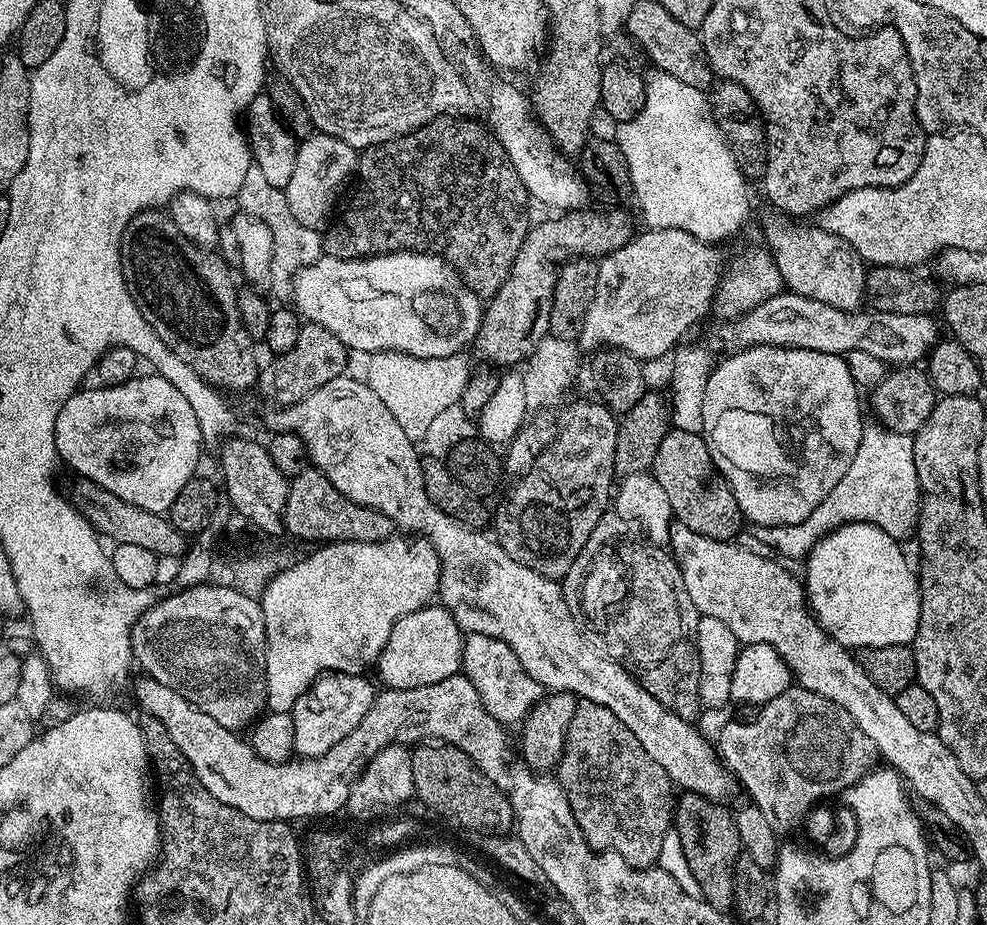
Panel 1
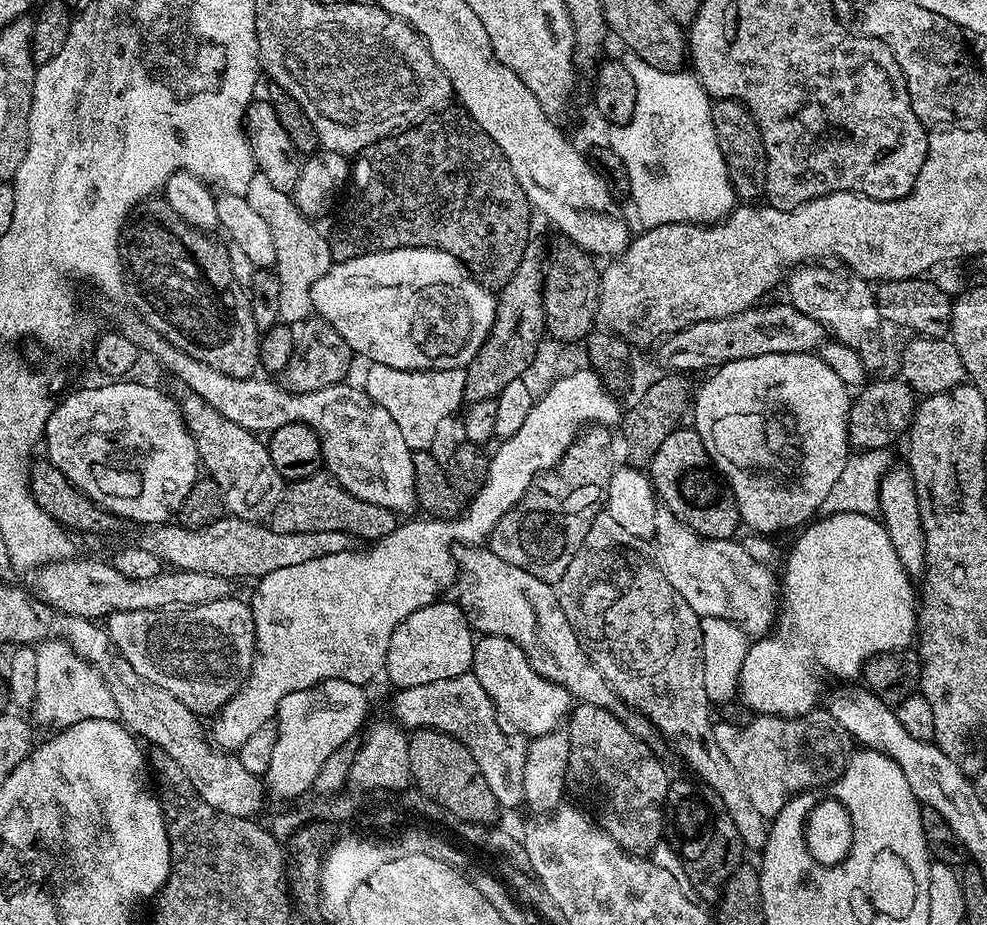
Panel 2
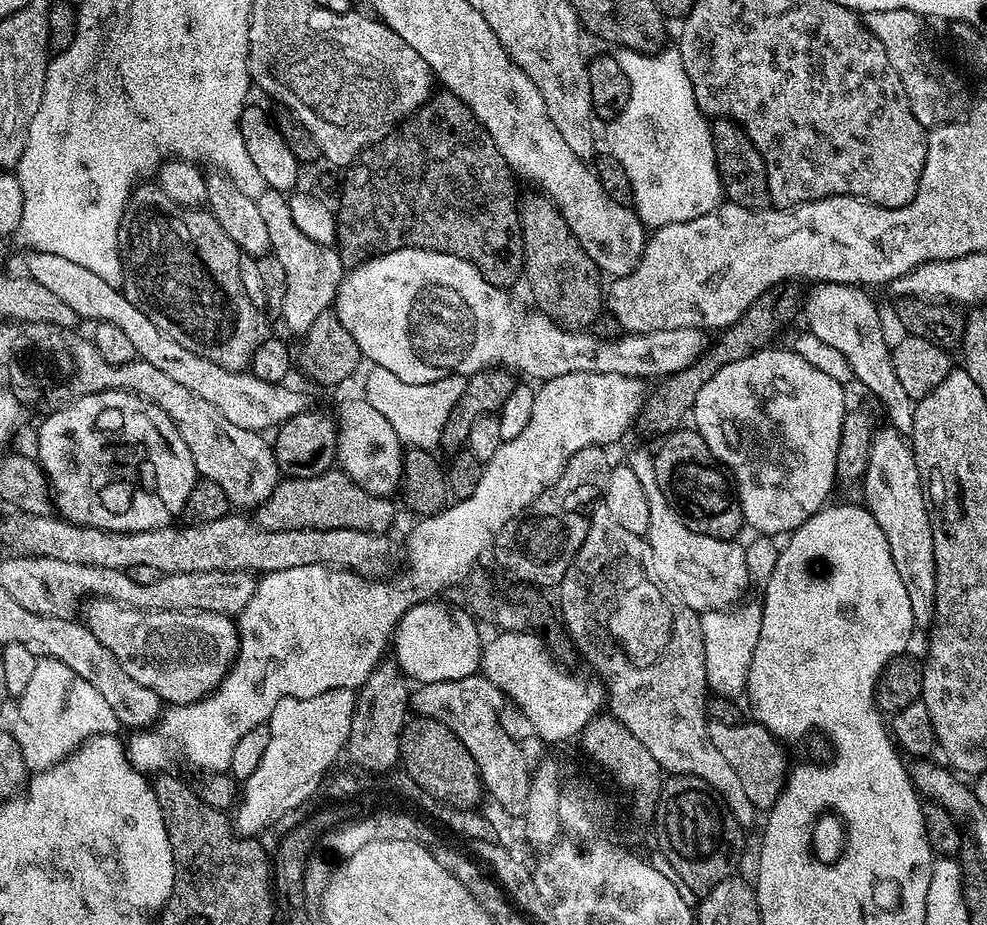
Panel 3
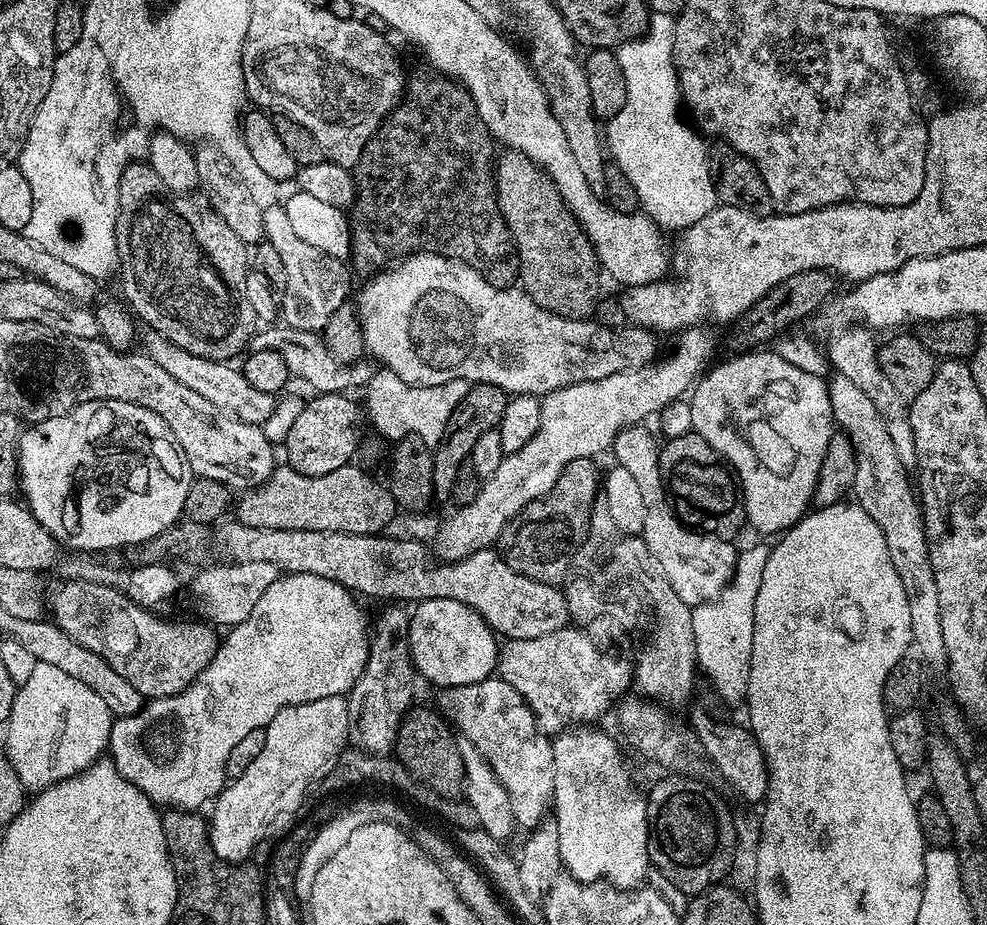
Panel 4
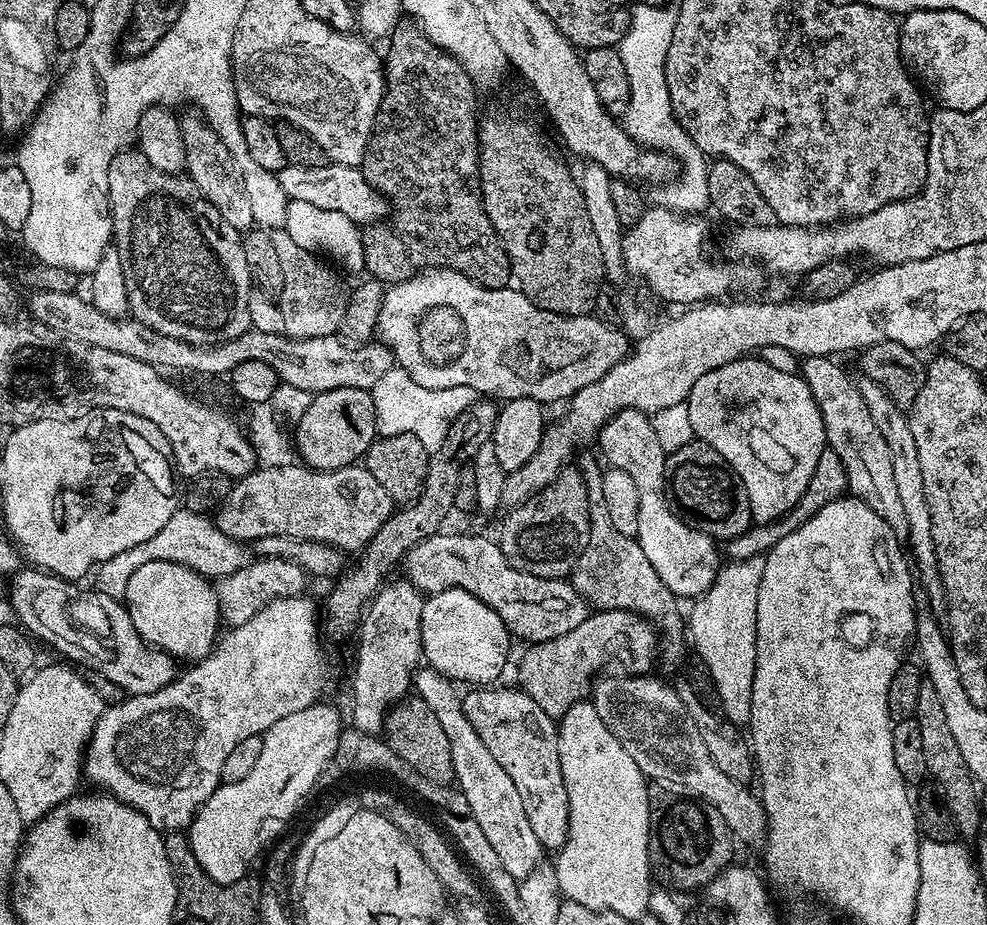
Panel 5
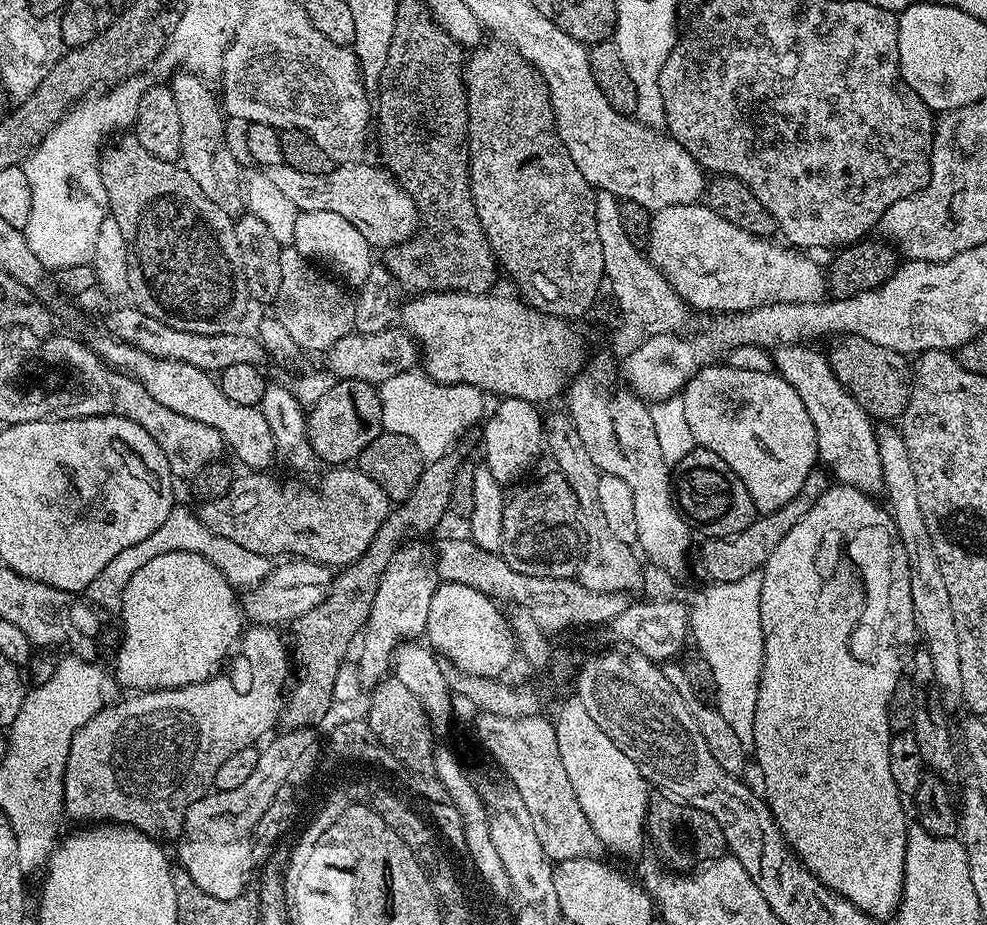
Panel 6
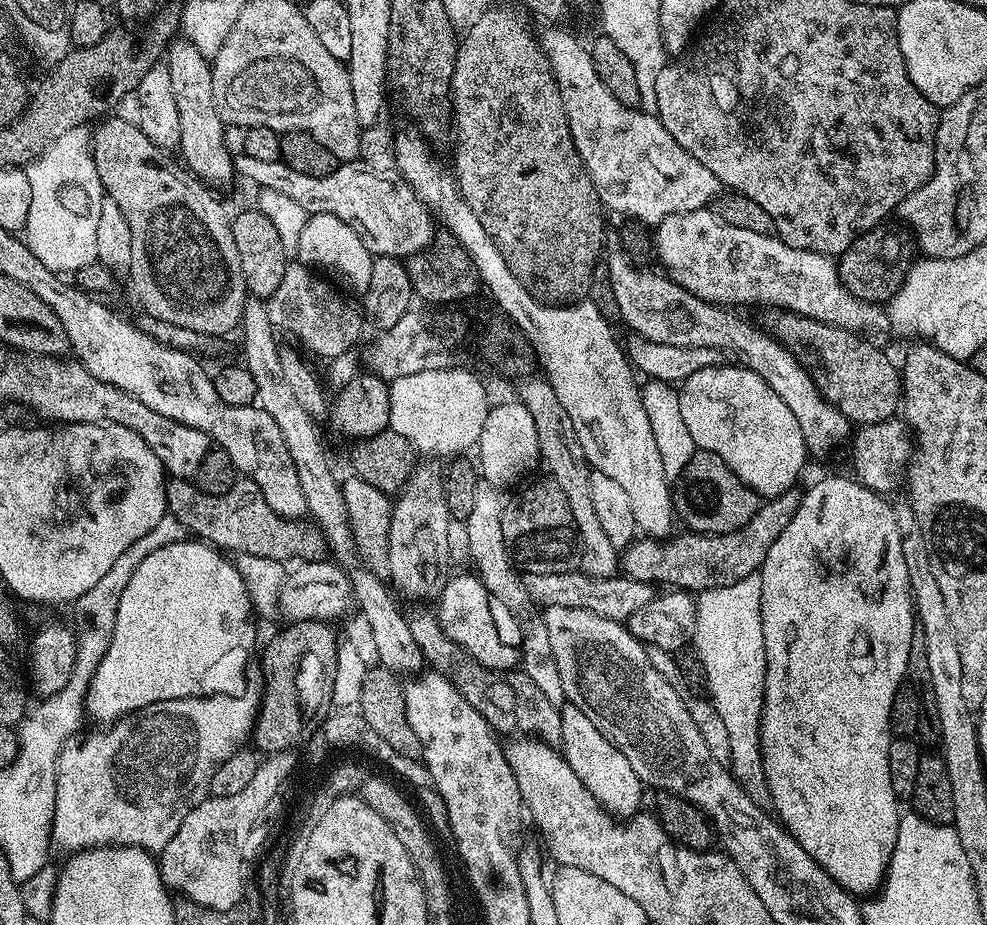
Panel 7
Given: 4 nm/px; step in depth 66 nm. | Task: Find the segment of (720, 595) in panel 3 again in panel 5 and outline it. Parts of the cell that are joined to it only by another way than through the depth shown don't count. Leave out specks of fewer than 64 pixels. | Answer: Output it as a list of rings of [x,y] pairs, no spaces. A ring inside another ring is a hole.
[[[633,408],[622,410],[604,423],[598,437],[599,455],[613,468],[630,474],[638,490],[638,534],[636,541],[642,546],[642,554],[654,566],[658,578],[677,598],[699,598],[715,582],[722,567],[722,552],[711,536],[694,530],[672,510],[664,482],[666,453],[662,442],[654,434],[649,413]]]

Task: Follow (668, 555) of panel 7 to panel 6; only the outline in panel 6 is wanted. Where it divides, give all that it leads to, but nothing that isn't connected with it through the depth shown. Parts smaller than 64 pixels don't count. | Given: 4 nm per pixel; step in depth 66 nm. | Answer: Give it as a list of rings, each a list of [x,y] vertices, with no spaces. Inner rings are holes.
[[[814,470],[806,478],[806,482],[802,482],[802,490],[794,494],[794,498],[786,502],[786,506],[778,506],[778,510],[757,515],[756,520],[750,522],[750,526],[746,526],[746,530],[738,534],[705,539],[704,545],[700,548],[700,568],[709,576],[707,579],[718,584],[736,582],[738,578],[746,578],[746,574],[761,571],[770,554],[774,554],[778,542],[782,542],[782,538],[786,538],[786,534],[790,534],[790,530],[794,530],[794,526],[798,526],[798,522],[802,522],[806,514],[810,514],[814,502],[822,498],[822,494],[829,486],[829,473],[824,470]]]

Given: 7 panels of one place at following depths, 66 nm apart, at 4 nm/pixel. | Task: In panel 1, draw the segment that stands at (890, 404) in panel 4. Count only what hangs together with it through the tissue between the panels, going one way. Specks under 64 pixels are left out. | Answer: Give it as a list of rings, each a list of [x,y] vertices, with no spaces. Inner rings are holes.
[[[780,214],[773,215],[773,217],[765,228],[764,234],[768,238],[767,247],[772,253],[772,259],[775,260],[780,271],[783,287],[789,292],[797,292],[806,298],[812,298],[814,302],[826,302],[826,306],[834,306],[838,310],[857,311],[865,303],[864,273],[866,265],[864,259],[853,250],[852,245],[834,234],[830,234],[822,227],[807,228],[804,225],[807,223],[793,222]]]

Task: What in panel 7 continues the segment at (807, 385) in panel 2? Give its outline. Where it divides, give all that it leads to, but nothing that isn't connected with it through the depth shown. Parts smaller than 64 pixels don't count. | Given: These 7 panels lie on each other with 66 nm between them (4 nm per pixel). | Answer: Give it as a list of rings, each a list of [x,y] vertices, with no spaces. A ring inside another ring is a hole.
[[[743,366],[704,368],[690,374],[679,385],[678,391],[682,418],[699,451],[718,454],[718,458],[742,478],[744,485],[755,490],[761,498],[780,496],[797,487],[796,479],[804,468],[804,459],[810,456],[802,436],[802,426],[798,426],[798,418],[794,418],[790,406],[786,406],[786,402],[762,378],[758,378],[758,374]]]

